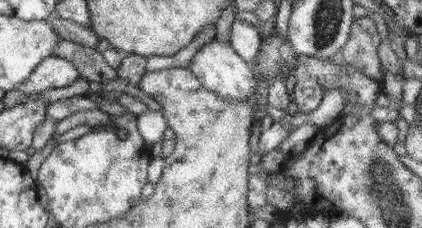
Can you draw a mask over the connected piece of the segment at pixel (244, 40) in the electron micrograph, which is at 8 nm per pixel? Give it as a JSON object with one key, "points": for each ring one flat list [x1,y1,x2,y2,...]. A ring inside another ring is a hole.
{"points":[[242,20,233,21,229,37,233,51,246,62,257,58,259,49,261,49,262,33,253,24]]}

